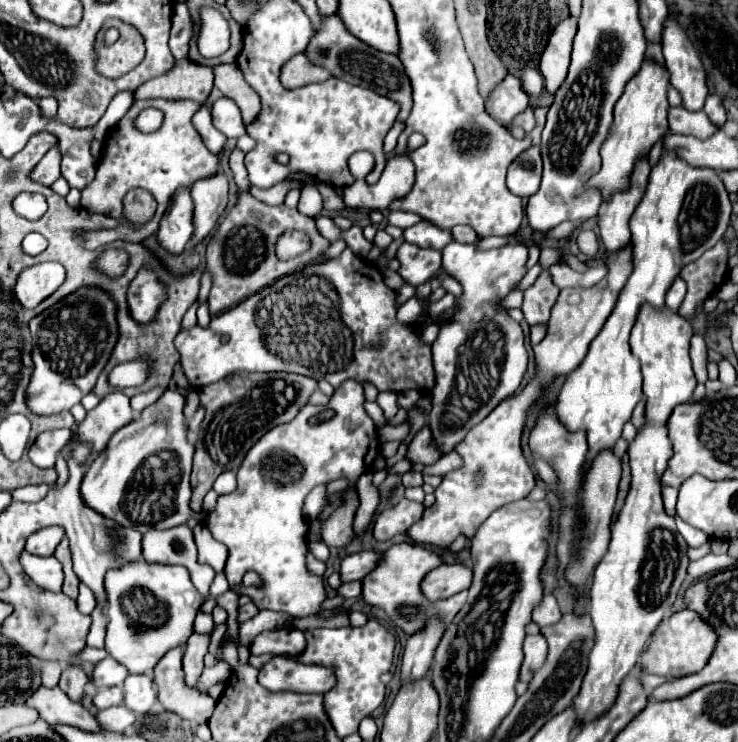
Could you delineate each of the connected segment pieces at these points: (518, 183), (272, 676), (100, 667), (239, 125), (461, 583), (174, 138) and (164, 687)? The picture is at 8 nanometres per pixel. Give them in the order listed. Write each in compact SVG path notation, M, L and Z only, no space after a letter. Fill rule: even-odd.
M532 146L526 152L522 152L508 168L508 178L506 178L506 186L510 188L510 192L514 192L516 196L522 198L530 198L538 186L540 186L540 178L542 178L542 158L540 158L540 148Z
M274 656L260 668L260 686L270 692L330 692L336 686L336 676L320 664L304 664L288 656Z
M110 656L104 658L102 662L98 662L92 670L90 676L90 684L94 688L104 688L104 686L118 686L124 682L124 678L128 676L128 670L120 664L116 664L116 660L112 660Z
M220 98L212 106L212 124L226 136L226 138L240 138L246 132L238 106L230 98Z
M442 564L440 568L428 572L422 584L422 592L424 596L430 596L430 600L438 600L458 594L460 590L468 590L470 584L472 584L472 570L468 566Z
M150 98L150 100L136 100L132 108L124 114L124 118L108 132L104 140L104 154L98 160L96 176L92 184L88 184L82 190L80 206L90 214L102 214L107 212L110 216L120 221L116 231L124 231L128 242L142 244L146 238L156 234L158 222L162 214L166 212L172 196L180 188L192 188L198 180L212 178L220 172L218 156L208 152L204 146L200 134L196 132L192 124L192 116L200 110L200 102L192 100L162 100L162 98ZM154 106L164 112L164 124L160 132L154 134L140 134L132 126L132 120L138 116L140 110ZM134 188L150 190L152 196L158 202L158 210L154 218L146 226L136 227L123 218L123 199Z
M172 648L154 668L154 682L158 686L160 706L178 714L192 724L206 724L216 708L216 702L202 690L192 688L184 680L182 648Z

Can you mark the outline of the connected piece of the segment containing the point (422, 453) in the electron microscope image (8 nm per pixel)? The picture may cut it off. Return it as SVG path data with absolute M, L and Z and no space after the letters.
M428 426L422 432L418 432L414 436L414 440L410 442L410 446L408 446L408 458L412 462L420 462L420 464L426 464L426 466L434 464L440 458L436 448L432 448L432 436L430 436Z

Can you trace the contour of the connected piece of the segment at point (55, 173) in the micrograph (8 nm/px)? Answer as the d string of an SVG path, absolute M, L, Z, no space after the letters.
M54 146L54 148L40 160L40 164L34 166L34 170L32 170L32 180L34 180L34 182L40 182L40 184L44 184L44 186L50 186L58 176L60 176L60 154L58 154L58 148Z

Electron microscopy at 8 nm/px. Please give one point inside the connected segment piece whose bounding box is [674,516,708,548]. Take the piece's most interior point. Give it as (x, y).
(694, 537)

